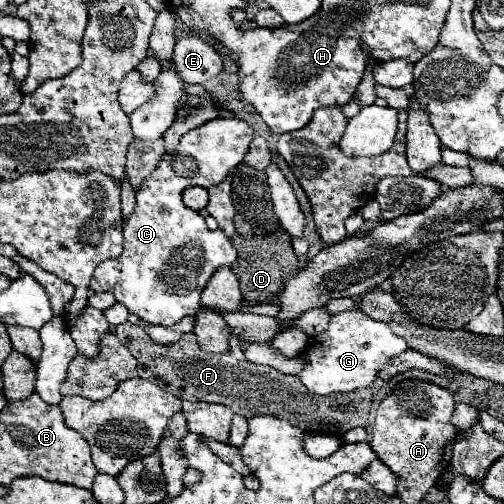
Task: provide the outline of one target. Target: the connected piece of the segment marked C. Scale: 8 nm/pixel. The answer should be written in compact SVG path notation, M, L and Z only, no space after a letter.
M239 116L215 118L183 134L179 146L157 164L137 190L137 204L123 224L123 254L101 262L89 282L93 292L111 292L117 302L149 324L173 326L185 316L195 316L201 292L219 266L235 262L235 248L221 232L209 232L205 220L189 210L181 194L189 186L211 188L243 162L253 140L253 128Z

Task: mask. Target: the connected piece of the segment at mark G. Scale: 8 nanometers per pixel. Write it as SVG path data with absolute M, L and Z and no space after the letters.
M359 310L339 312L331 318L329 328L321 336L309 338L305 348L305 368L297 378L313 394L337 394L351 392L357 388L369 386L385 364L407 350L407 342L395 336L387 324L379 324L369 316L363 316Z

